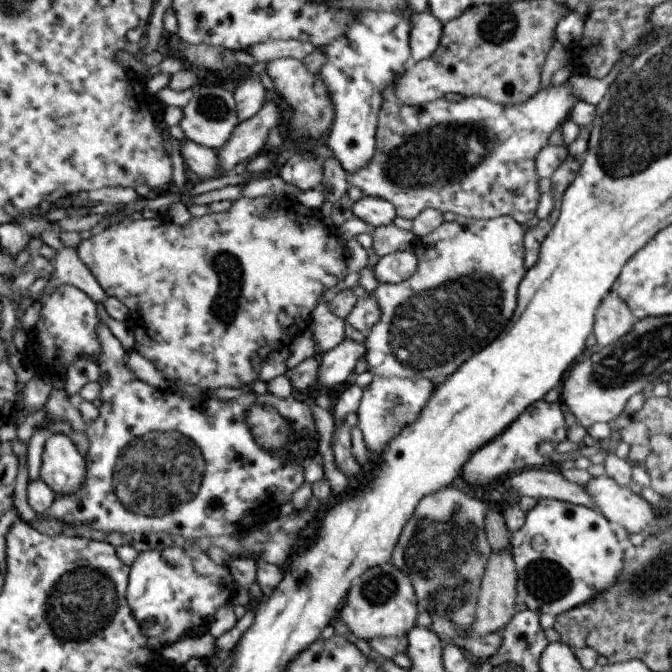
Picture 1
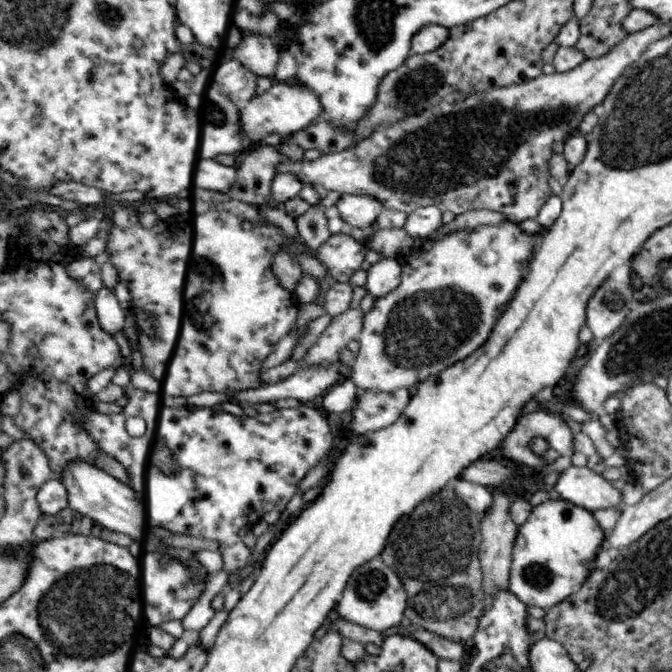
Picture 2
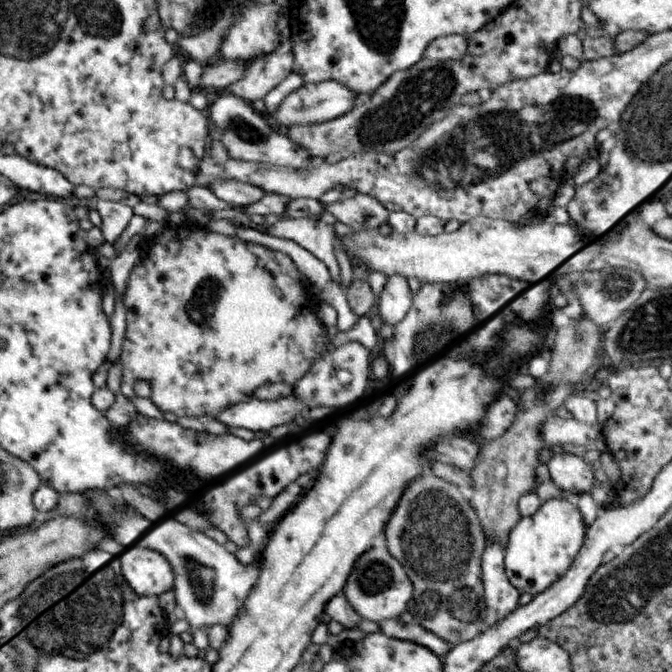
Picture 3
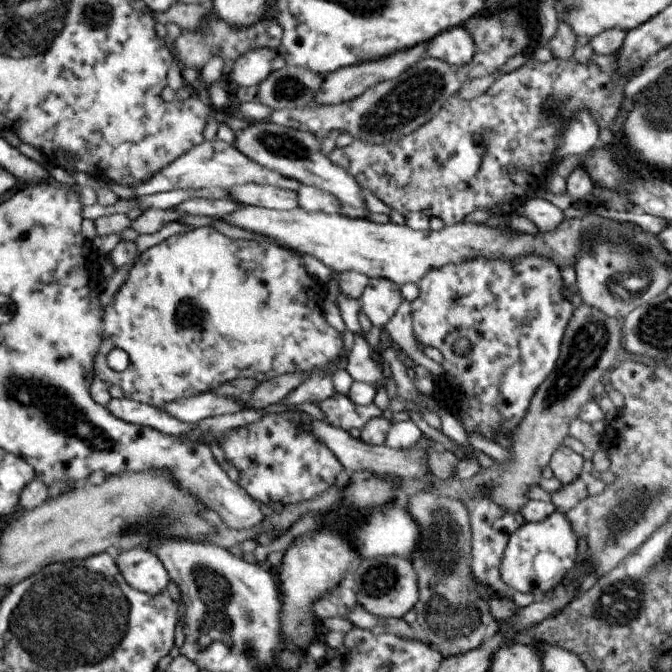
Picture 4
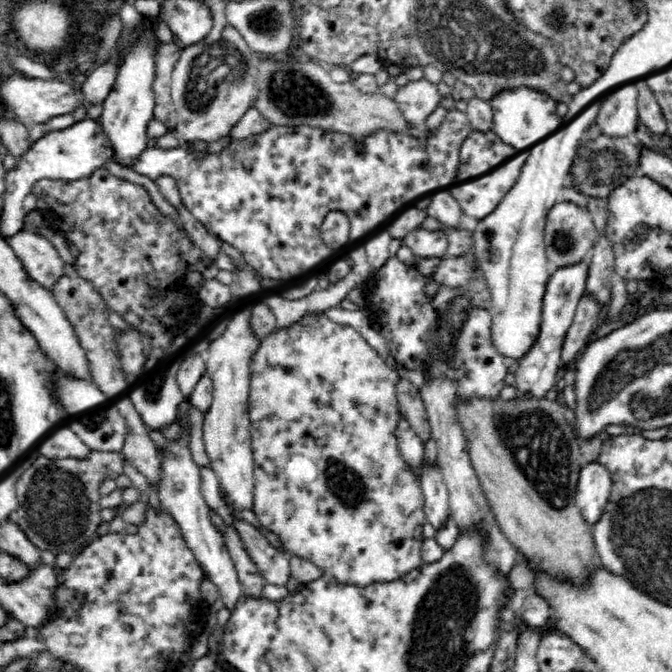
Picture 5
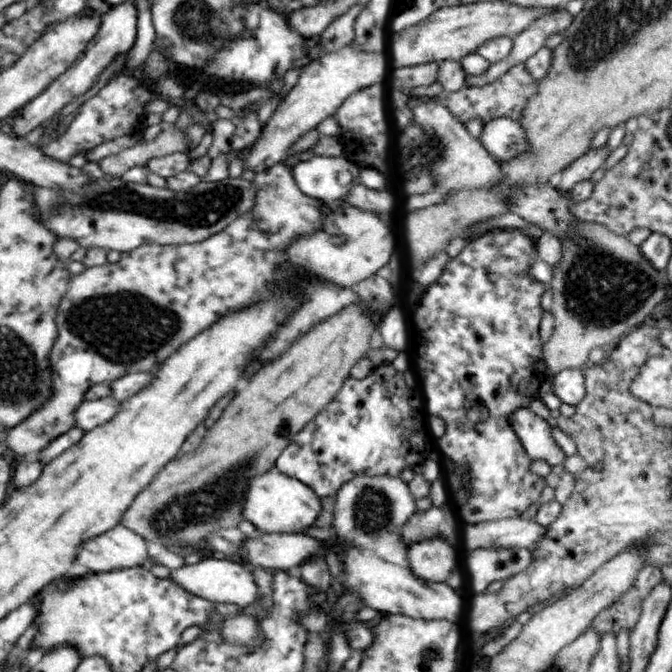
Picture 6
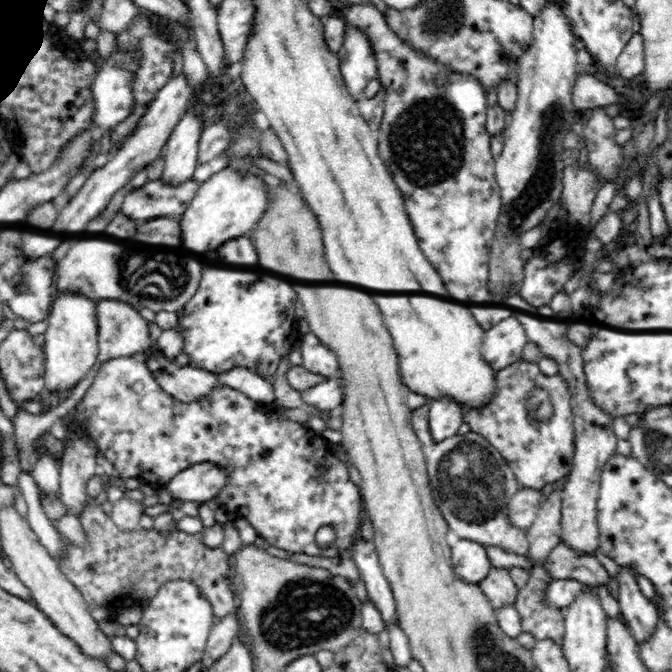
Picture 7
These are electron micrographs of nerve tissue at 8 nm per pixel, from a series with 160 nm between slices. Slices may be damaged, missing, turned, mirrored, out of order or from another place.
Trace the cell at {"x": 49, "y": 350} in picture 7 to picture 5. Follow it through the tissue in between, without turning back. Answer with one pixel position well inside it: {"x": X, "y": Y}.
{"x": 524, "y": 118}

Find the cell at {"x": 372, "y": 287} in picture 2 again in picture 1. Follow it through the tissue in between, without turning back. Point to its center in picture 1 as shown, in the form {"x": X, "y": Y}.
{"x": 394, "y": 268}

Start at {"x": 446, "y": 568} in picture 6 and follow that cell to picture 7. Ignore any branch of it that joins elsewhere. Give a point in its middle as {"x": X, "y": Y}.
{"x": 121, "y": 330}

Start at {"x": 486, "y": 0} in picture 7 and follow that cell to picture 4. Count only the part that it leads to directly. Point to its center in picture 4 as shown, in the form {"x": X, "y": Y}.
{"x": 32, "y": 396}

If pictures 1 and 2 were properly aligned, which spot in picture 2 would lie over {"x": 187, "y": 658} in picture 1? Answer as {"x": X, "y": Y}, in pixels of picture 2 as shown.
{"x": 173, "y": 655}

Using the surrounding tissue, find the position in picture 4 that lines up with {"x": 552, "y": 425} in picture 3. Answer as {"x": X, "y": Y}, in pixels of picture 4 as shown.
{"x": 559, "y": 434}

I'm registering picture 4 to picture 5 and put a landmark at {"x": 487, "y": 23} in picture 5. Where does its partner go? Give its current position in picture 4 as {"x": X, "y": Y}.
{"x": 626, "y": 536}

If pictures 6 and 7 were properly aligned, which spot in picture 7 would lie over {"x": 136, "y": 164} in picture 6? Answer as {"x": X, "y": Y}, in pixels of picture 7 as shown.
{"x": 569, "y": 212}

